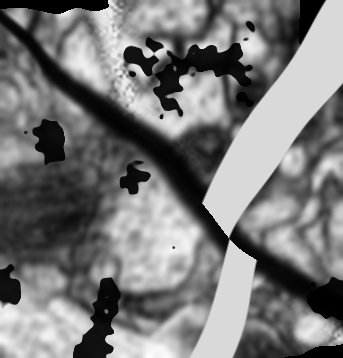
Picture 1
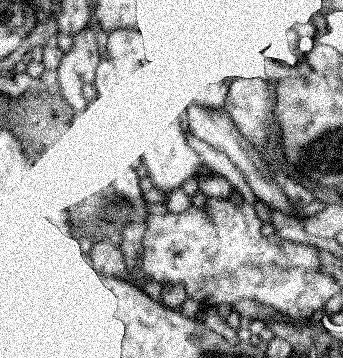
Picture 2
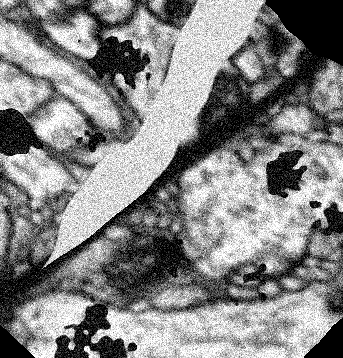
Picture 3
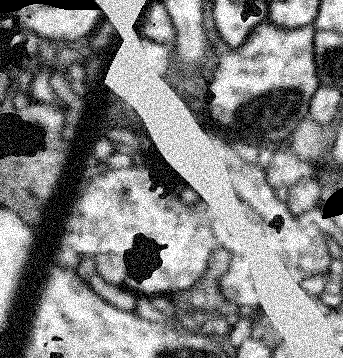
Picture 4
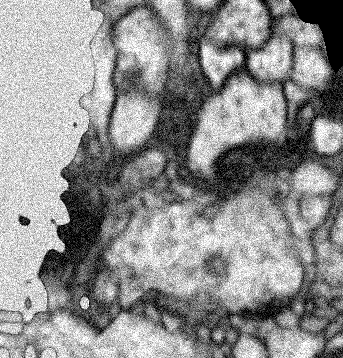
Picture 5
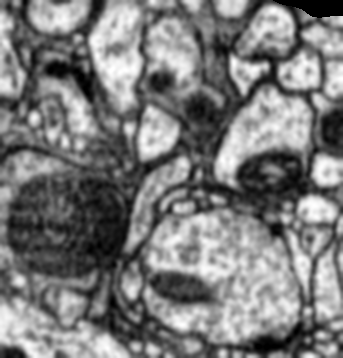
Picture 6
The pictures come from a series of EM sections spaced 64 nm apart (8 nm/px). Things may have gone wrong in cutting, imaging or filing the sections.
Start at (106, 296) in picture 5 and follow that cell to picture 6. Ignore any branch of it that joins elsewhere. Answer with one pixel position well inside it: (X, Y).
(131, 284)

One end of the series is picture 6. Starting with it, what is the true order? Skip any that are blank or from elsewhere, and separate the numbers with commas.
6, 5, 1, 4, 3, 2

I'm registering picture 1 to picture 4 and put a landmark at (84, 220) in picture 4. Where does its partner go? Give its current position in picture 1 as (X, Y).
(114, 219)

